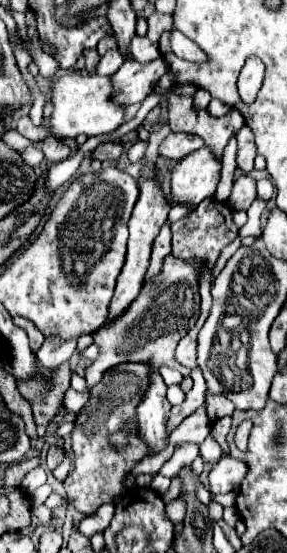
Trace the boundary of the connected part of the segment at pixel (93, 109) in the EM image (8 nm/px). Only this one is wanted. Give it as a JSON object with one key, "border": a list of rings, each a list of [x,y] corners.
{"border":[[[89,73],[63,75],[61,79],[51,83],[49,99],[55,105],[55,109],[51,113],[49,129],[31,125],[31,121],[25,115],[17,121],[17,131],[35,143],[41,143],[47,137],[47,133],[51,133],[57,139],[75,137],[79,133],[83,133],[87,137],[113,133],[123,125],[123,119],[125,119],[125,107],[121,103],[115,103],[115,87],[111,87],[109,77],[97,77],[97,75],[89,75]]]}

